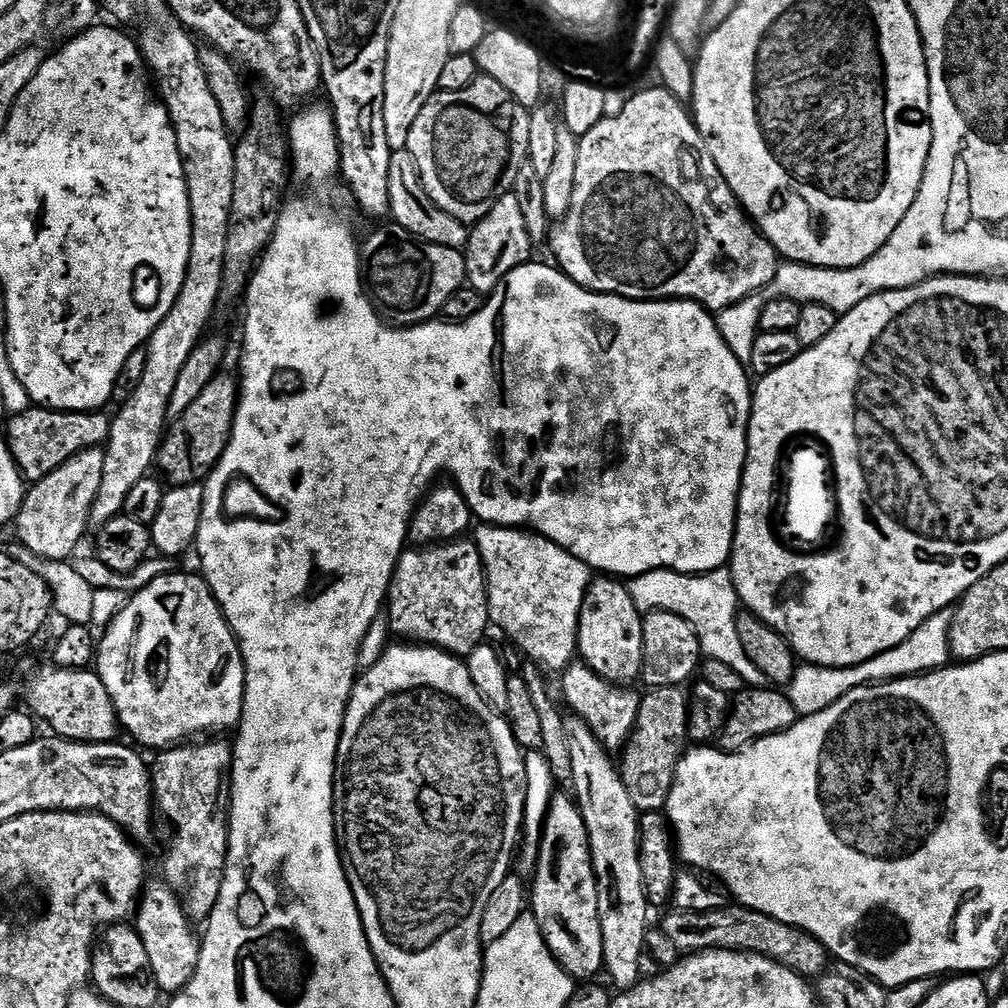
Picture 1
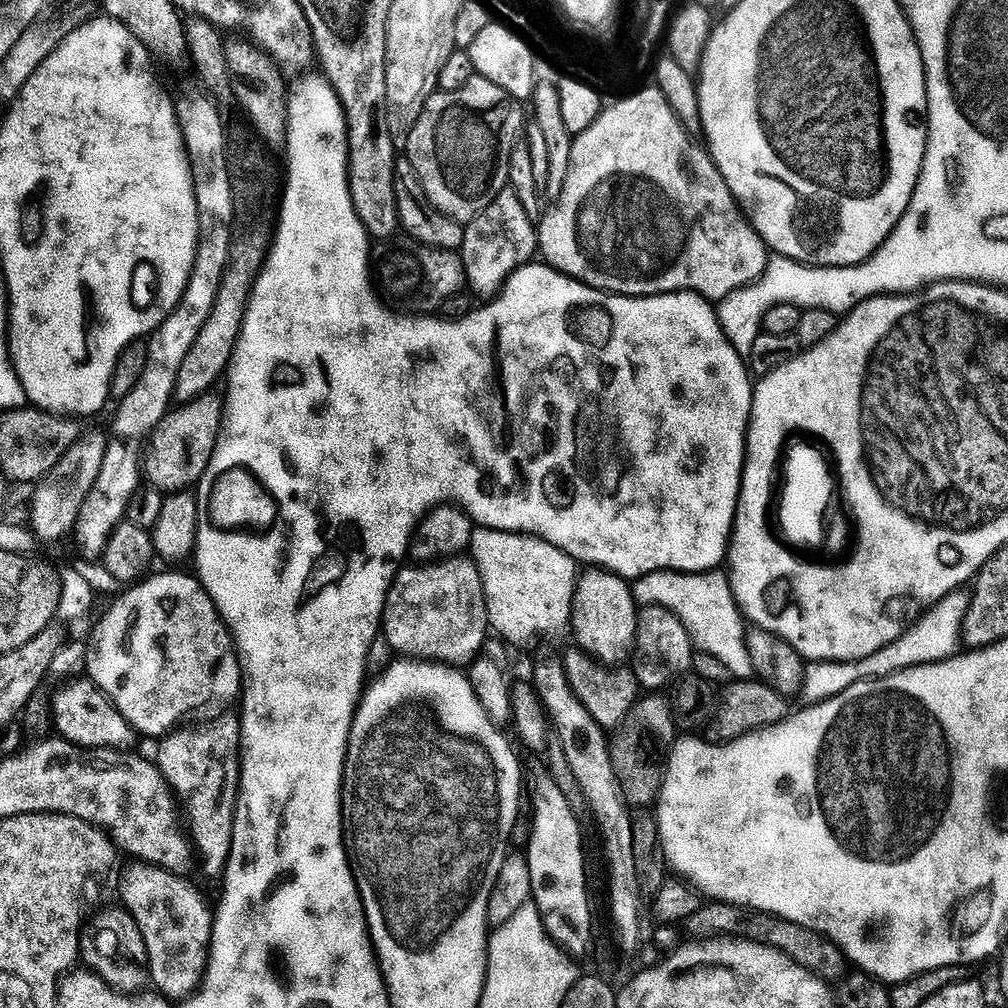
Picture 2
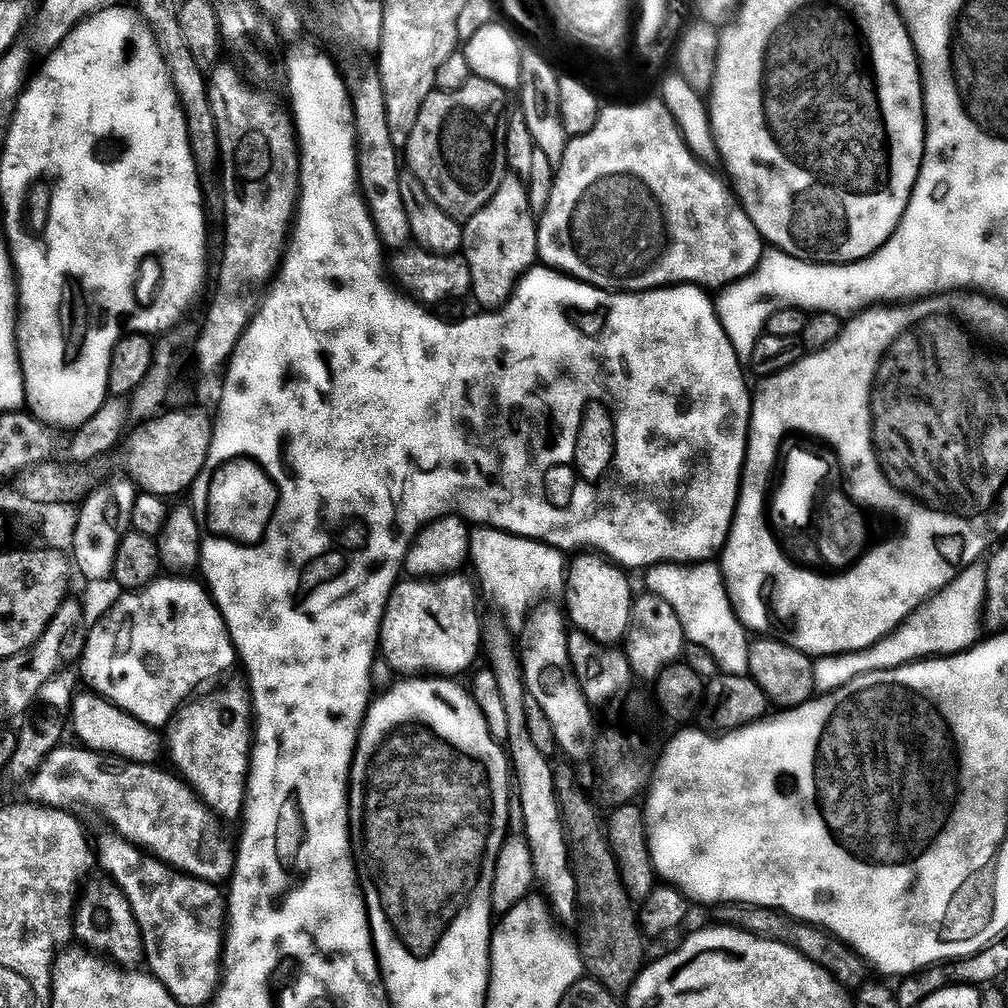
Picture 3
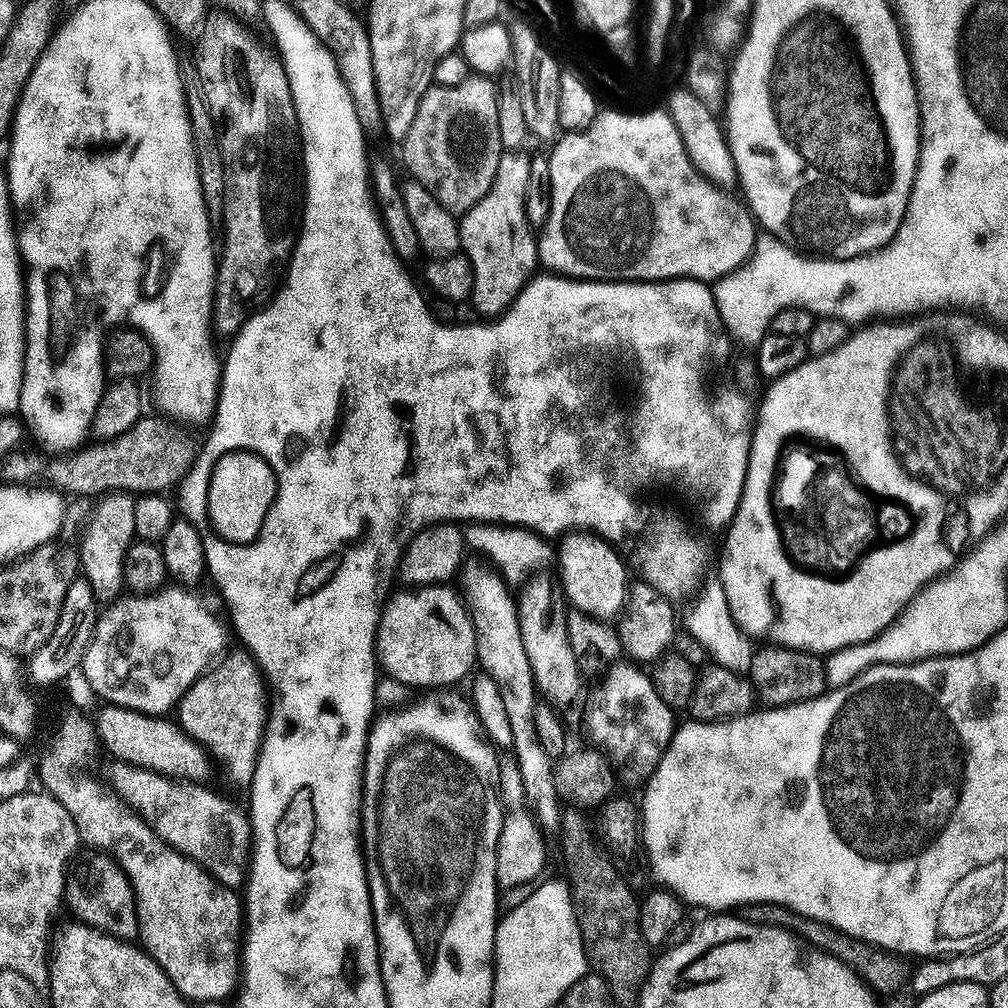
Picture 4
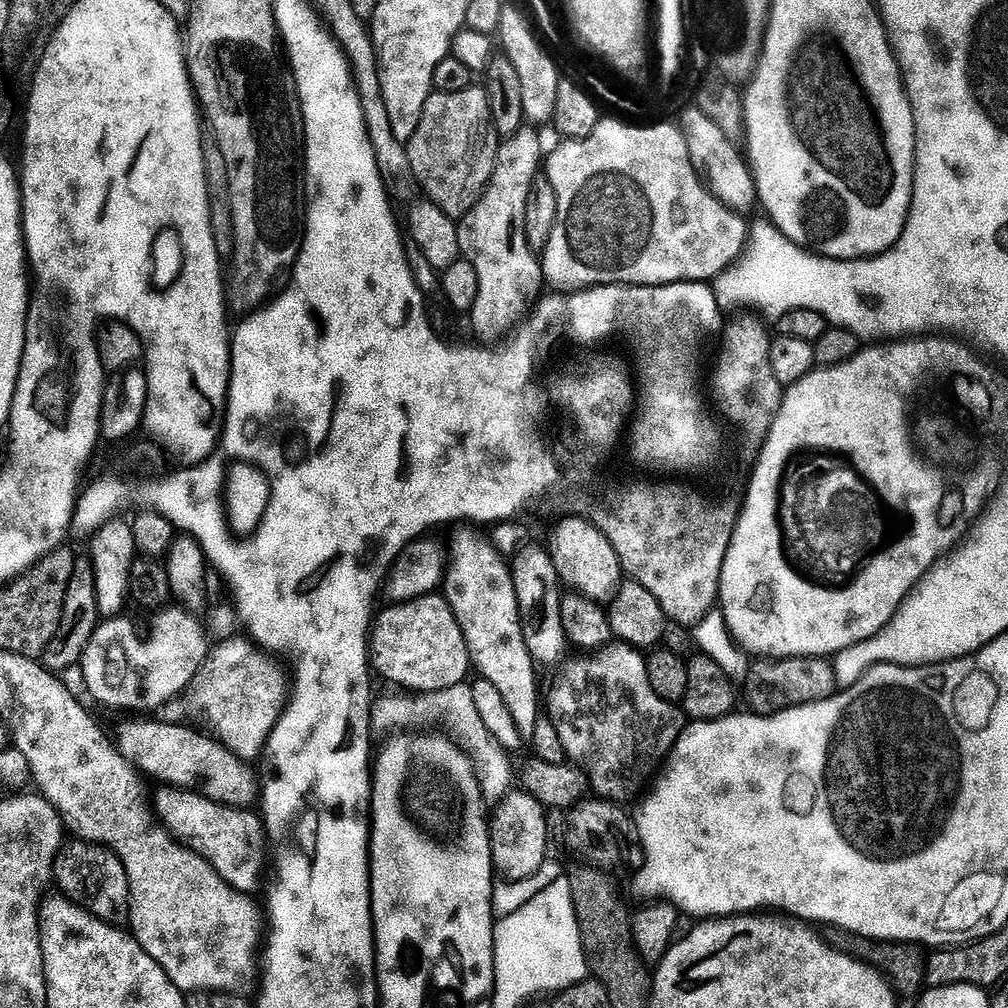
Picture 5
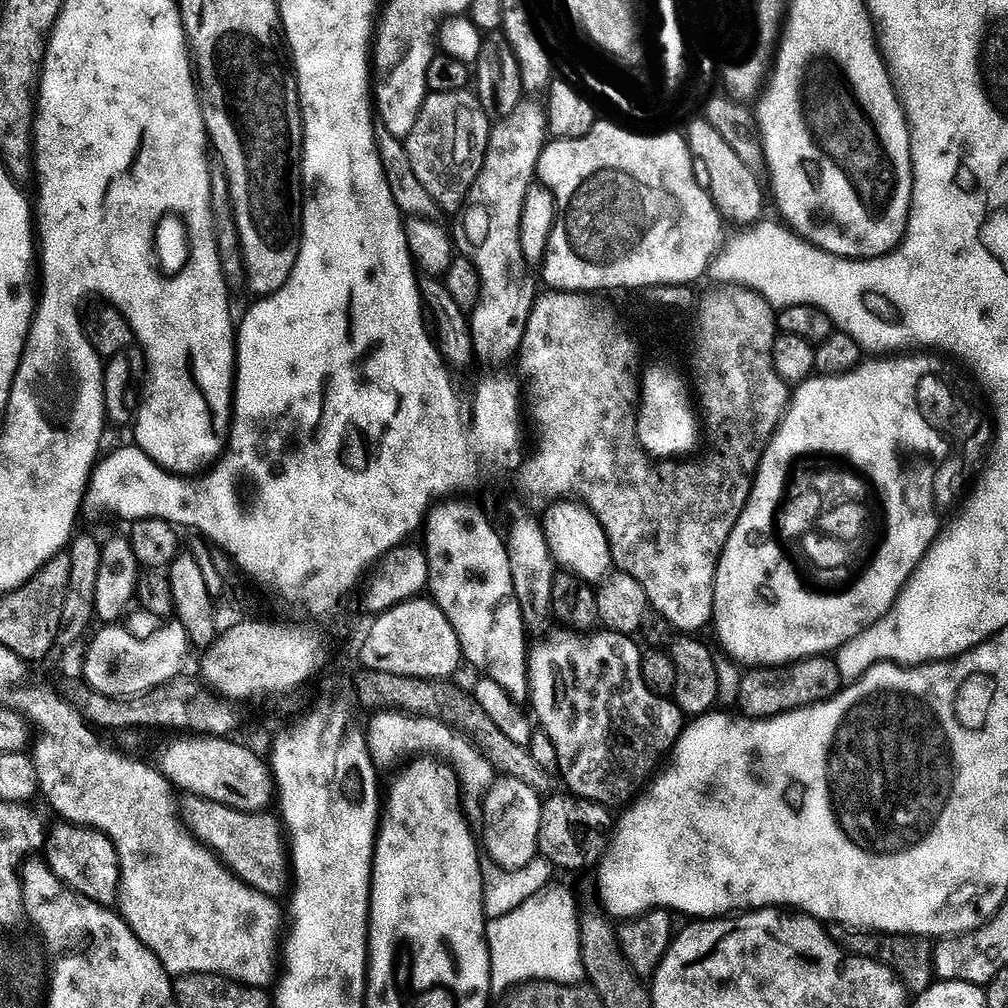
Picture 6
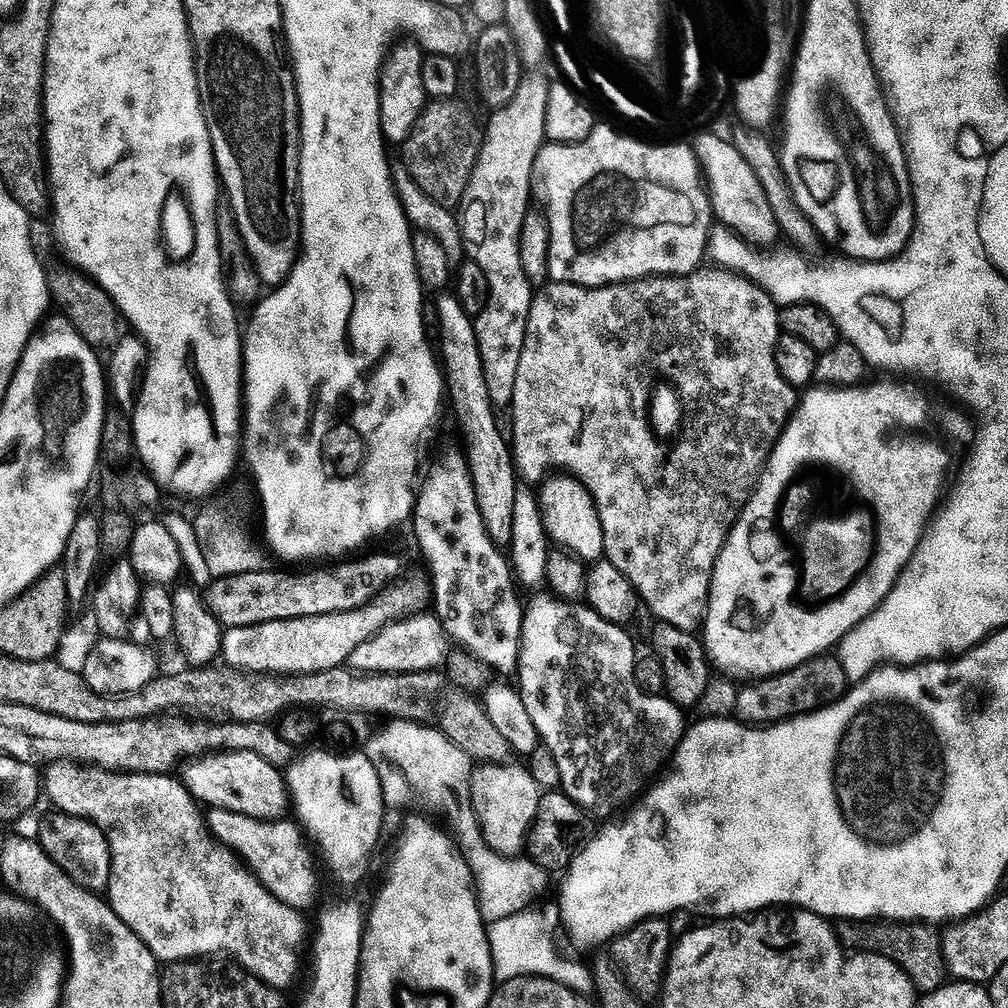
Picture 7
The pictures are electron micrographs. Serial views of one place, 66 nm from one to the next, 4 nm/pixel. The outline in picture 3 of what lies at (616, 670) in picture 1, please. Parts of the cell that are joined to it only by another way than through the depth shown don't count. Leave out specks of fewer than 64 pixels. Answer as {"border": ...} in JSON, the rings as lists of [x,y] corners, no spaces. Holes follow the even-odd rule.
{"border":[[[588,554],[592,556],[580,556],[576,561],[571,561],[566,572],[566,588],[572,591],[572,601],[566,604],[566,612],[571,623],[576,624],[585,632],[584,636],[601,642],[620,642],[628,635],[628,623],[632,617],[632,601],[634,591],[628,585],[625,569],[617,566],[612,560],[600,554]]]}

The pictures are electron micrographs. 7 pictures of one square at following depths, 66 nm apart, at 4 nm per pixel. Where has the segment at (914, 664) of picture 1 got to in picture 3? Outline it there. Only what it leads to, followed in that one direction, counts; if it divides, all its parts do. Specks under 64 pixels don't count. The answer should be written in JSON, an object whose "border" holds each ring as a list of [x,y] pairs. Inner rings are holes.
{"border":[[[980,566],[965,567],[952,583],[920,605],[896,631],[891,632],[885,640],[879,640],[874,647],[842,656],[823,657],[816,664],[817,689],[827,694],[848,684],[855,676],[867,672],[901,668],[904,664],[919,662],[925,658],[954,656],[957,652],[967,652],[981,639],[980,615],[985,615],[987,595],[985,569]]]}

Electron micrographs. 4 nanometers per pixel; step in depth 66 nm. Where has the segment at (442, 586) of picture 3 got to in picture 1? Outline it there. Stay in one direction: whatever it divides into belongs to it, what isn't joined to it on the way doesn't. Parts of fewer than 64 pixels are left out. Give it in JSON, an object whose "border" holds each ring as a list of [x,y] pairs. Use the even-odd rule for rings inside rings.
{"border":[[[461,538],[435,546],[420,546],[411,552],[401,552],[388,588],[386,616],[388,624],[404,642],[415,642],[420,646],[440,648],[453,656],[467,658],[476,645],[485,639],[484,631],[490,628],[488,614],[488,590],[484,583],[484,563],[475,539]]]}

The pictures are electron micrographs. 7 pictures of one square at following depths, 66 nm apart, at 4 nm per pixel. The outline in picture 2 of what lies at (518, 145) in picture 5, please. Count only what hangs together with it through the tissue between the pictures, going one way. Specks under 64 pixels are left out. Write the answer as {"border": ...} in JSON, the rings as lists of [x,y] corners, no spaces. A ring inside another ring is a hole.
{"border":[[[515,191],[505,192],[464,230],[464,274],[471,295],[495,298],[504,290],[508,279],[524,267],[538,252],[538,228],[533,217],[523,208]],[[533,221],[533,224],[532,224]],[[476,295],[476,296],[475,296]]]}

